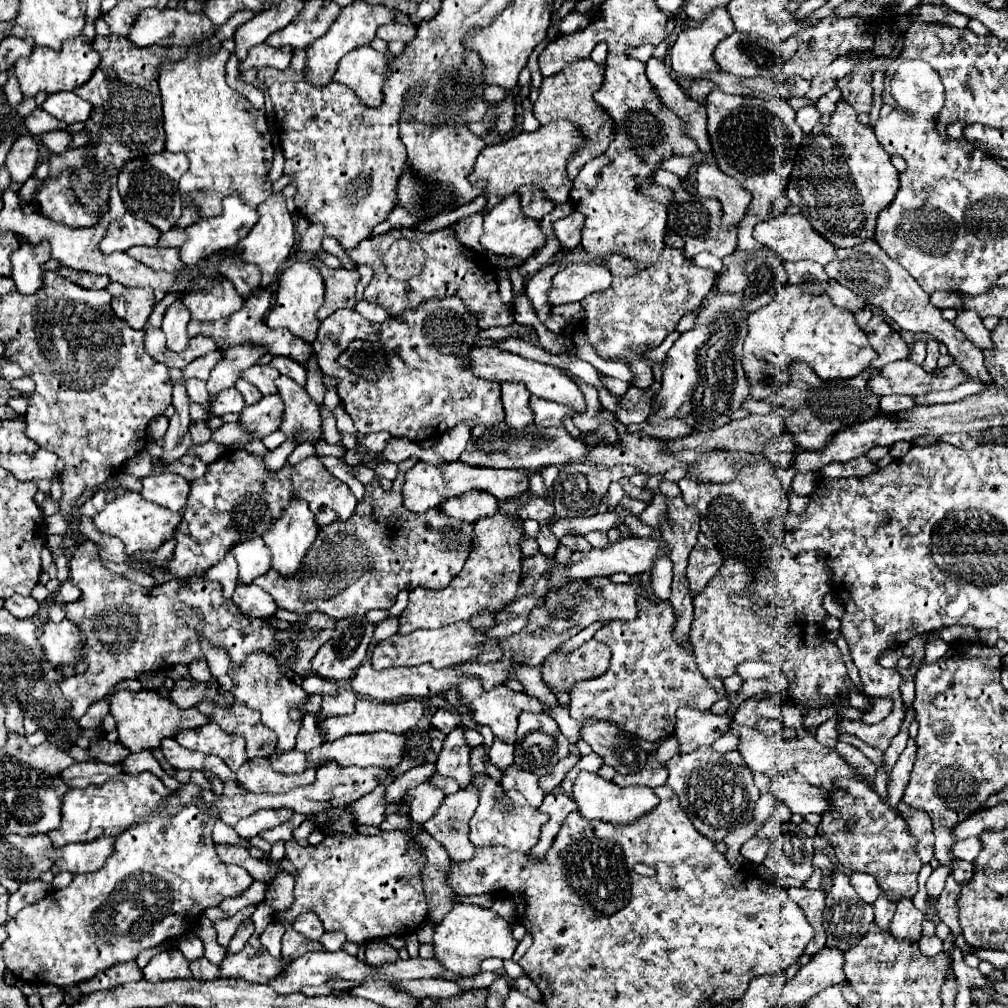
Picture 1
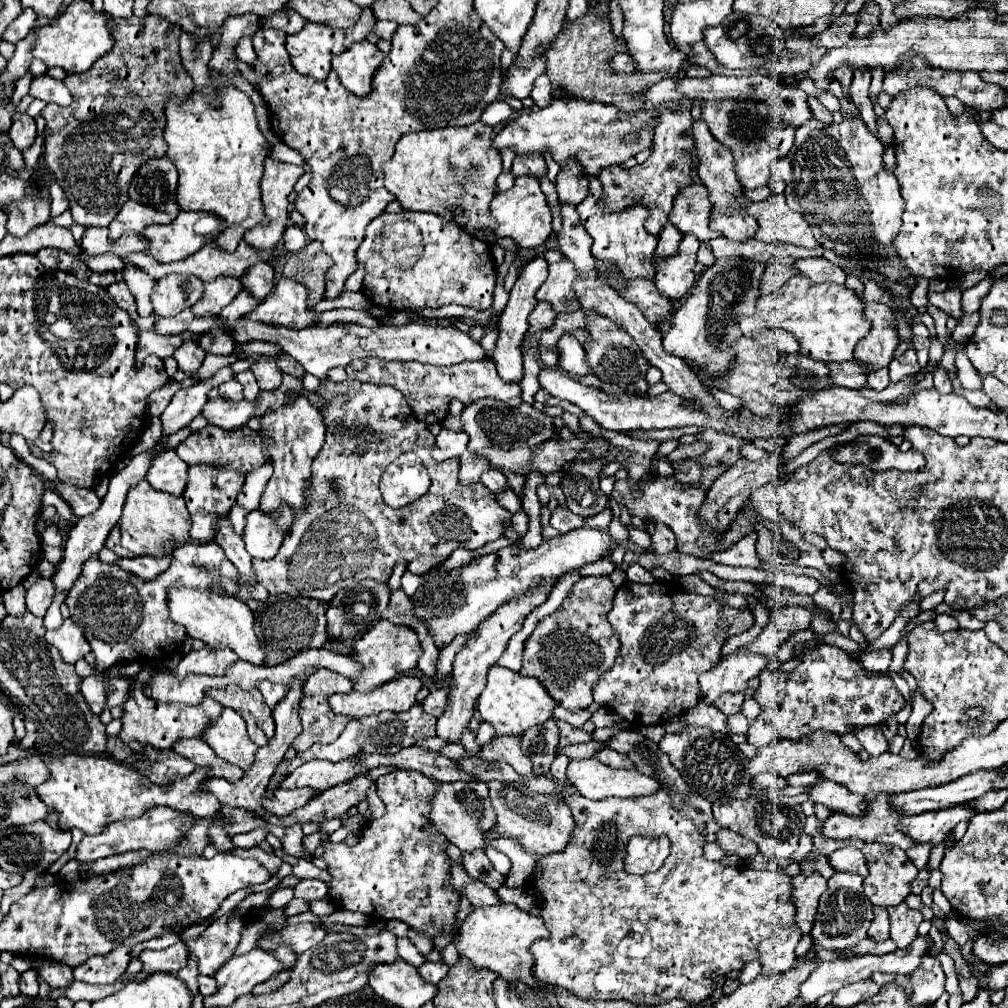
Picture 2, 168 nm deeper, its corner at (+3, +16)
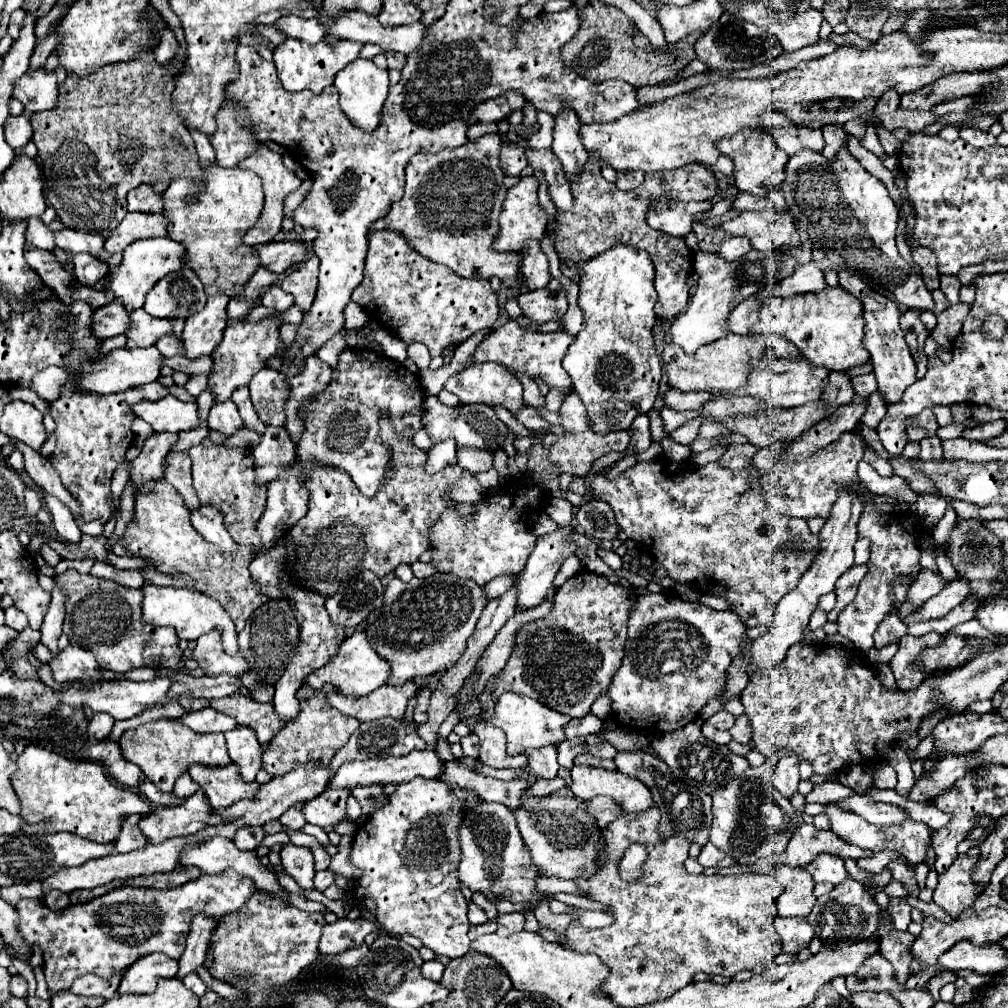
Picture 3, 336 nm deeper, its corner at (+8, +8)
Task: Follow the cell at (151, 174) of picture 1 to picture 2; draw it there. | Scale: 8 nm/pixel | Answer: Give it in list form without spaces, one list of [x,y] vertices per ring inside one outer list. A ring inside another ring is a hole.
[[[169,156],[149,158],[129,184],[129,200],[157,208],[171,218],[179,214],[177,166]]]

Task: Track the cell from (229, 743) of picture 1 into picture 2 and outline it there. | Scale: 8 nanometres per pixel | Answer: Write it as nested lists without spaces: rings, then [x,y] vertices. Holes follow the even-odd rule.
[[[223,708],[221,716],[203,728],[201,738],[227,762],[243,770],[253,764],[257,746],[247,736],[245,720],[233,708]]]

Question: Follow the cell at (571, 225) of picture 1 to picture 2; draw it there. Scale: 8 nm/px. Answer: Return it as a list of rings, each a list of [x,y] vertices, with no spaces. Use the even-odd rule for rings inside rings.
[[[569,168],[569,172],[559,172],[557,176],[557,194],[559,194],[559,204],[569,204],[569,206],[579,206],[587,198],[587,188],[589,180],[587,176],[581,176],[577,168]]]

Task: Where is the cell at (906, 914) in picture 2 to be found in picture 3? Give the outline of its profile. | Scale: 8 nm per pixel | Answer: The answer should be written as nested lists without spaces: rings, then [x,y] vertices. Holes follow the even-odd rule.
[[[882,916],[878,932],[882,936],[880,942],[880,954],[894,966],[896,982],[904,984],[910,976],[910,960],[912,960],[912,942],[914,936],[910,932],[898,932],[892,926],[892,920]]]

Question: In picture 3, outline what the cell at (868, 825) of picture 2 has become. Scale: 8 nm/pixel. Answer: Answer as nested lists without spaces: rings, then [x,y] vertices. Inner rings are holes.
[[[802,824],[798,832],[792,834],[786,850],[776,854],[776,864],[788,866],[804,866],[816,852],[836,854],[840,858],[858,858],[858,856],[872,856],[872,852],[864,852],[860,848],[852,848],[848,844],[840,844],[832,830],[818,830],[814,824]]]

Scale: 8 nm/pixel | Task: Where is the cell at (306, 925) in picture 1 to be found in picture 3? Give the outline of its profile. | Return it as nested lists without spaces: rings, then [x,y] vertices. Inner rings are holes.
[[[322,870],[322,872],[316,872],[316,876],[314,876],[314,886],[316,886],[320,892],[324,892],[328,886],[334,884],[334,880],[336,880],[336,872],[332,872],[332,870]]]

